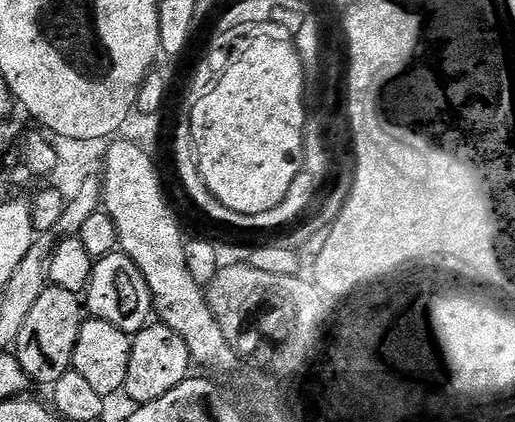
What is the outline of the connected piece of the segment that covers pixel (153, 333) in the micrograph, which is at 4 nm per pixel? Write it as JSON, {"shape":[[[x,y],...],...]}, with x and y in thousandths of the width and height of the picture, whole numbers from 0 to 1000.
{"shape":[[[303,758],[278,773],[266,791],[254,794],[256,822],[252,825],[252,872],[245,872],[245,900],[239,931],[249,934],[256,957],[297,953],[322,929],[346,919],[357,898],[367,893],[377,860],[369,834],[361,825],[361,806],[338,787],[338,777],[322,777],[318,765]]]}

